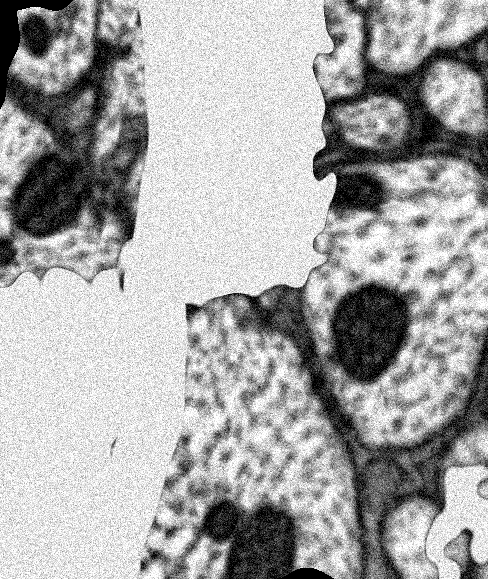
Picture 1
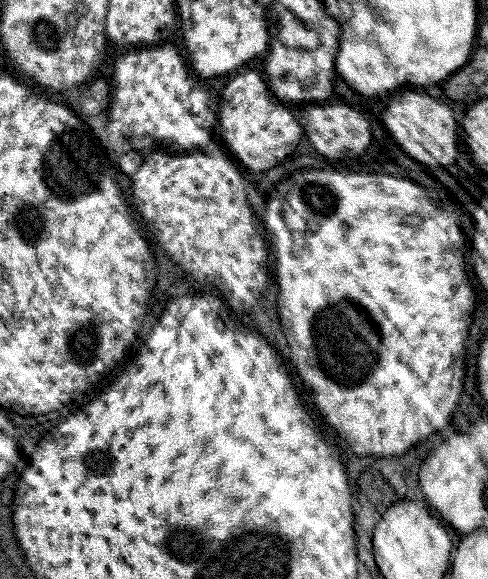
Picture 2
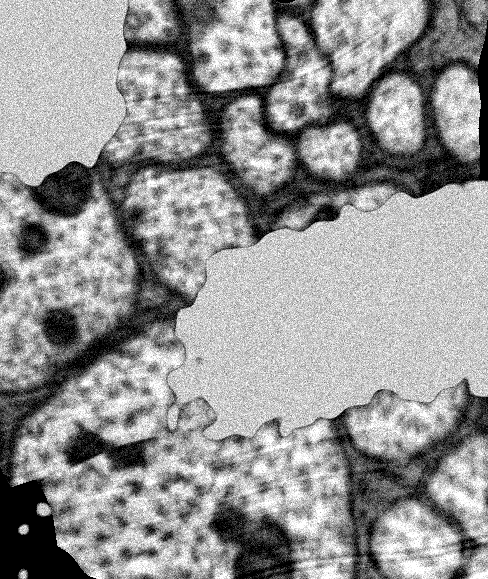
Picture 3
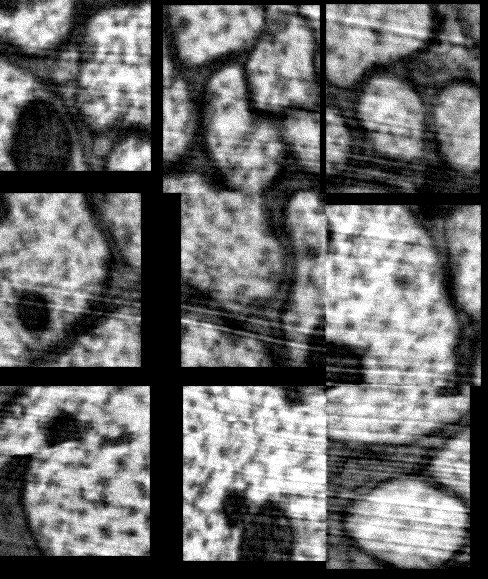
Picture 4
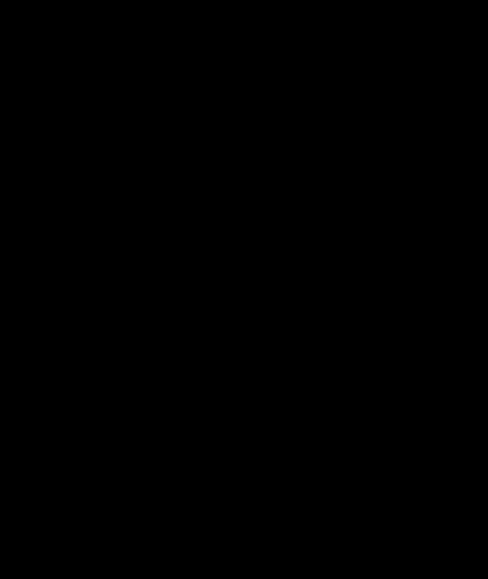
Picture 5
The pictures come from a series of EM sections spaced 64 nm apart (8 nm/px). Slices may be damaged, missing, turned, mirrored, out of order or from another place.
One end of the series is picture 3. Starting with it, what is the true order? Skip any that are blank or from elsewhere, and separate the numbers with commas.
3, 4, 1, 2

